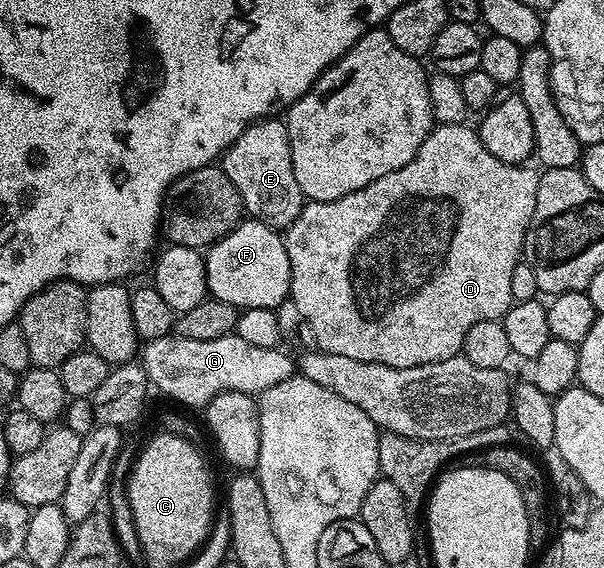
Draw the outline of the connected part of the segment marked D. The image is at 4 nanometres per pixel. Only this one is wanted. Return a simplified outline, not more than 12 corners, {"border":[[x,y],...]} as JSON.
{"border":[[470,124],[285,230],[320,350],[462,354],[539,173]]}

